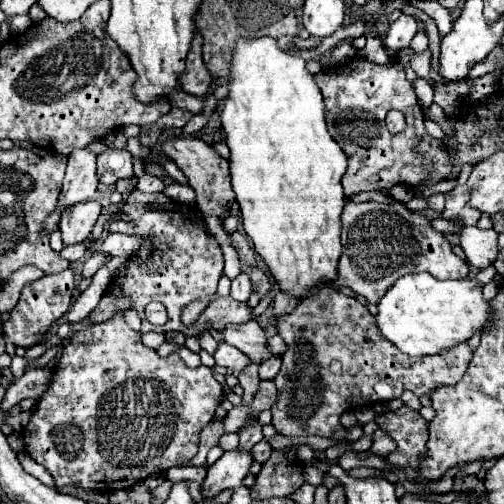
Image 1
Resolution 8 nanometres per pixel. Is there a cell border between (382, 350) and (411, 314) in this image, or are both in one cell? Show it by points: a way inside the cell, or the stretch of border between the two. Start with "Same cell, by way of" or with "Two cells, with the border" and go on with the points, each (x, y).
Two cells, with the border (374, 317), (374, 323), (380, 335), (391, 344), (394, 344), (398, 351), (409, 356), (437, 355), (439, 352), (451, 349), (455, 344), (468, 342)

